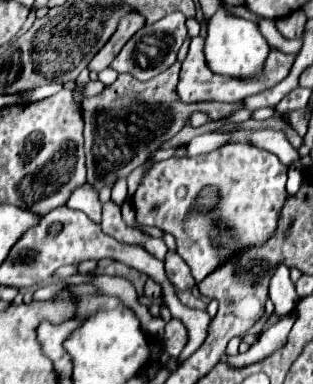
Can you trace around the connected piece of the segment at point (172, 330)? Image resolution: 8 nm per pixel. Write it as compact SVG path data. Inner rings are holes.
M171 319L167 325L165 325L165 335L163 335L163 341L165 341L165 347L167 347L167 353L171 357L177 357L185 343L187 343L187 329L185 325L179 321L179 319Z

